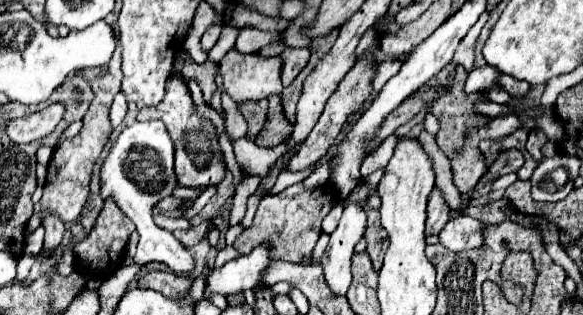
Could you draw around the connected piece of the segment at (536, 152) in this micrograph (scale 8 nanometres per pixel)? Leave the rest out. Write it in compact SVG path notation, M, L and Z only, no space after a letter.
M538 128L530 130L526 150L530 152L530 156L532 156L536 162L540 162L540 160L544 158L544 154L542 154L542 146L544 146L546 142L548 142L548 136L546 136L542 130L538 130Z

